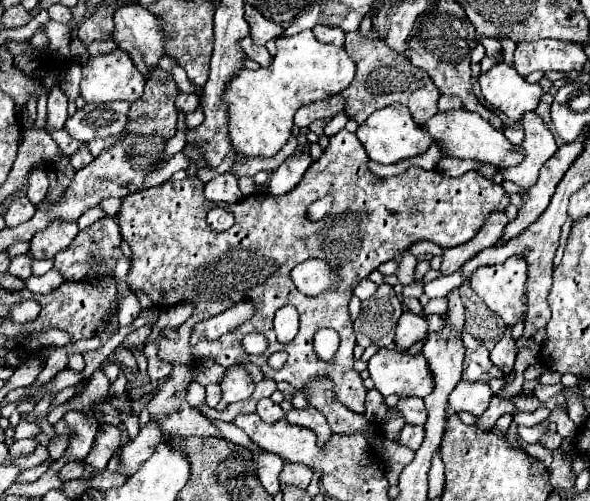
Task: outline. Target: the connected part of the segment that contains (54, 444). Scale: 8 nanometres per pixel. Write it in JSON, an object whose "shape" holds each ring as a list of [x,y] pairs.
{"shape":[[[58,435],[54,440],[49,441],[47,448],[50,457],[53,458],[53,460],[60,459],[64,455],[68,445],[69,437],[66,435]]]}

